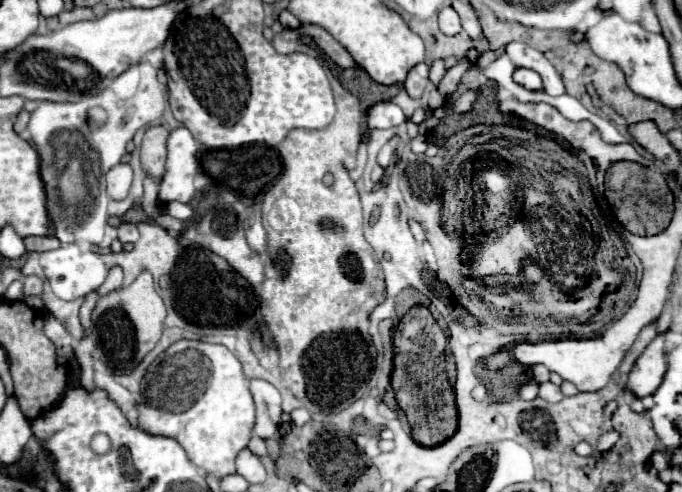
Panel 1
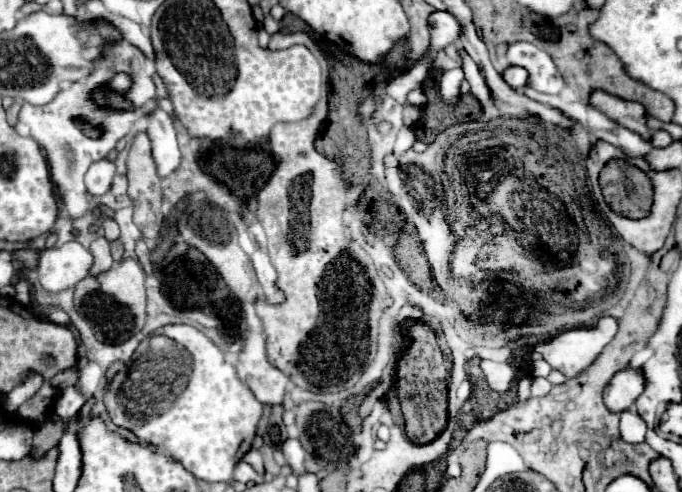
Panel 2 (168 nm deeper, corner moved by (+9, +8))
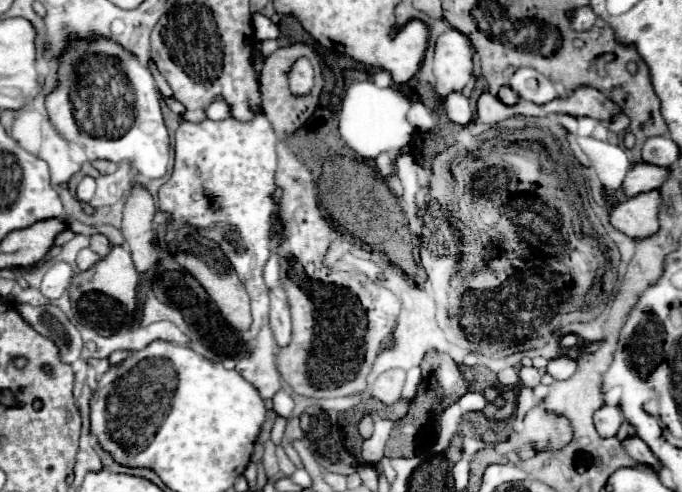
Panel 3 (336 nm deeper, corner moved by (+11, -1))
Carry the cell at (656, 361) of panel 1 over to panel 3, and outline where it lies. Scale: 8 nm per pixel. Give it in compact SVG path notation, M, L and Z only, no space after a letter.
M601 407L599 411L597 411L597 415L595 415L595 429L597 429L597 433L601 435L601 437L615 437L617 435L617 431L619 431L619 427L621 427L621 423L625 421L625 417L619 413L619 409L617 407Z

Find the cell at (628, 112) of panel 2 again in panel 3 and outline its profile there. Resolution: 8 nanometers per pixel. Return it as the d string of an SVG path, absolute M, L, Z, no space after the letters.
M579 87L569 97L565 99L559 97L549 101L545 107L539 107L539 117L551 113L567 113L575 117L593 117L599 121L611 121L611 117L619 113L619 107L593 87Z

